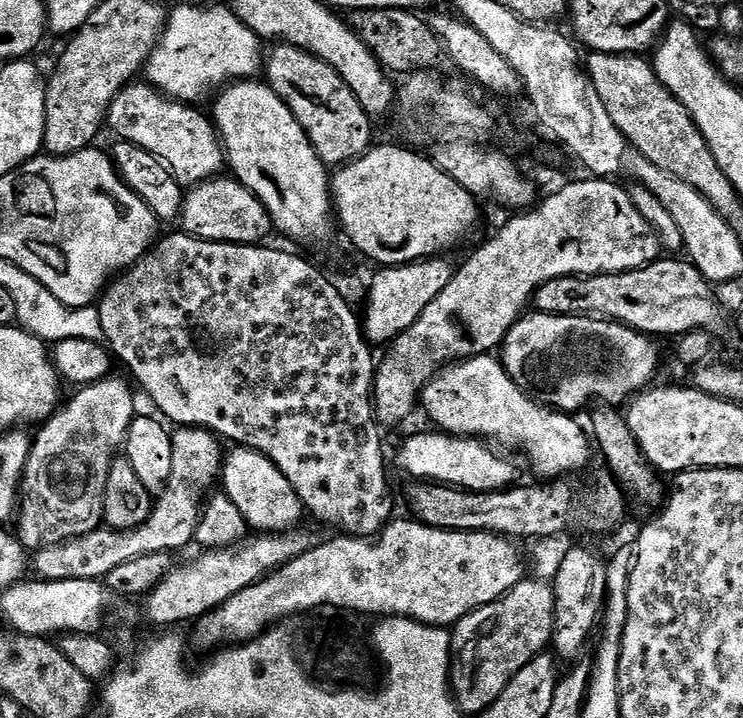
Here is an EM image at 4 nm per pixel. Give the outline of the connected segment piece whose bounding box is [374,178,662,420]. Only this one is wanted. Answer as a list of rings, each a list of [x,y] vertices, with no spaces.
[[[608,178],[589,179],[577,184],[570,182],[556,196],[548,196],[531,210],[513,215],[516,217],[485,248],[478,249],[465,262],[464,269],[455,273],[446,290],[426,308],[420,319],[392,341],[387,349],[388,357],[385,360],[383,357],[376,373],[374,400],[381,417],[404,420],[414,415],[416,408],[418,412],[426,385],[449,362],[495,353],[507,339],[508,331],[529,311],[528,303],[531,300],[533,303],[540,288],[551,280],[629,272],[661,259],[662,244],[658,233],[638,210],[629,189],[619,188]]]

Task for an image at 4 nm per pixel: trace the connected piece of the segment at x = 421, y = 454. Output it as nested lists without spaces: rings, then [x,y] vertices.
[[[431,430],[421,436],[412,436],[400,448],[396,460],[408,476],[417,476],[420,482],[451,484],[469,492],[499,492],[513,483],[516,472],[508,460],[503,460],[483,439],[470,436],[449,436],[446,432]]]

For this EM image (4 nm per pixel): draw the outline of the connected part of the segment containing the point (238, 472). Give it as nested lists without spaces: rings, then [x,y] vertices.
[[[255,447],[240,448],[232,457],[227,457],[222,468],[225,491],[242,510],[249,525],[264,534],[283,534],[295,529],[300,515],[305,515],[306,507],[300,499],[296,487],[288,480],[288,475],[268,456],[263,456]]]

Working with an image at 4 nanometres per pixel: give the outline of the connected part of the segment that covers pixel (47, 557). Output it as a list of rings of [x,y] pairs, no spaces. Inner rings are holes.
[[[170,492],[161,502],[160,508],[137,528],[132,530],[115,530],[99,528],[76,540],[67,540],[62,544],[47,545],[34,558],[37,575],[45,580],[94,580],[105,579],[108,574],[124,562],[134,558],[148,556],[150,553],[174,552],[188,545],[198,534],[198,512],[196,516],[196,500],[188,496],[181,500]]]

